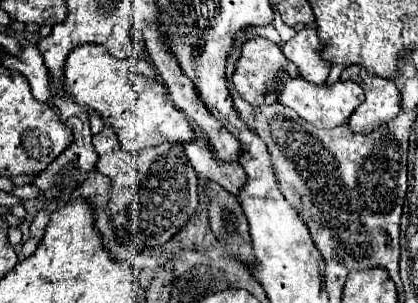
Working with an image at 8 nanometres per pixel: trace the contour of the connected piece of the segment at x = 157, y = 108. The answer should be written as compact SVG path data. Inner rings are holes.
M82 44L70 52L64 64L66 86L74 98L104 118L104 124L112 126L124 150L136 152L148 146L158 146L162 142L188 142L194 140L192 126L188 118L172 106L166 96L166 86L154 78L146 78L134 72L128 60L114 60L108 56L102 44Z

